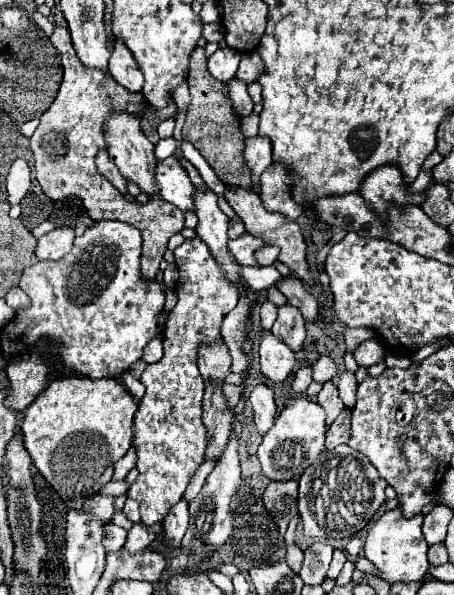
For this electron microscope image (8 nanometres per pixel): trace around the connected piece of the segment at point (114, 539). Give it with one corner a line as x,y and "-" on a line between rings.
106,524
104,526
104,550
106,554
112,554
116,550
120,550
126,542
126,530
116,526
116,524

